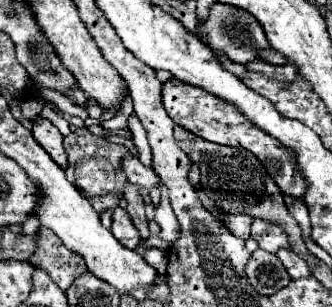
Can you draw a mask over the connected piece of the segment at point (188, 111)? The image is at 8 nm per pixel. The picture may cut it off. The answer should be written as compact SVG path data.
M173 78L163 84L163 106L175 124L201 136L203 140L209 140L215 144L225 144L225 146L239 146L239 148L253 152L285 196L291 196L297 200L305 198L307 184L305 184L305 178L301 176L301 170L297 168L295 154L289 148L285 148L283 144L279 144L277 138L269 136L259 126L255 126L245 114L241 114L241 110L233 108L231 102Z

